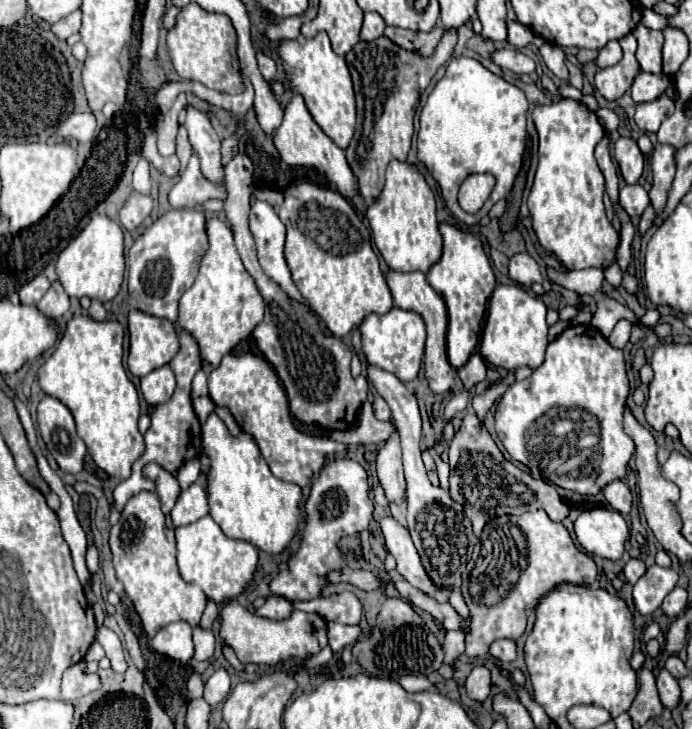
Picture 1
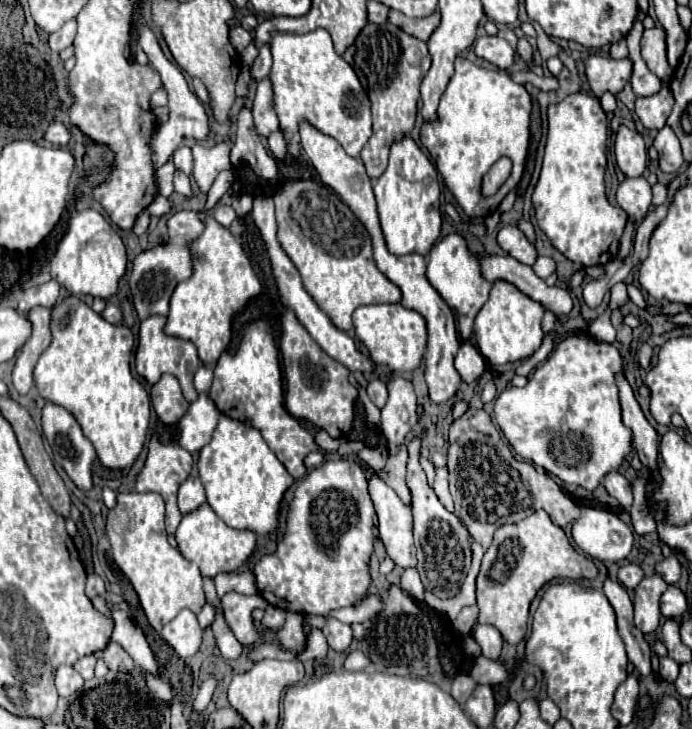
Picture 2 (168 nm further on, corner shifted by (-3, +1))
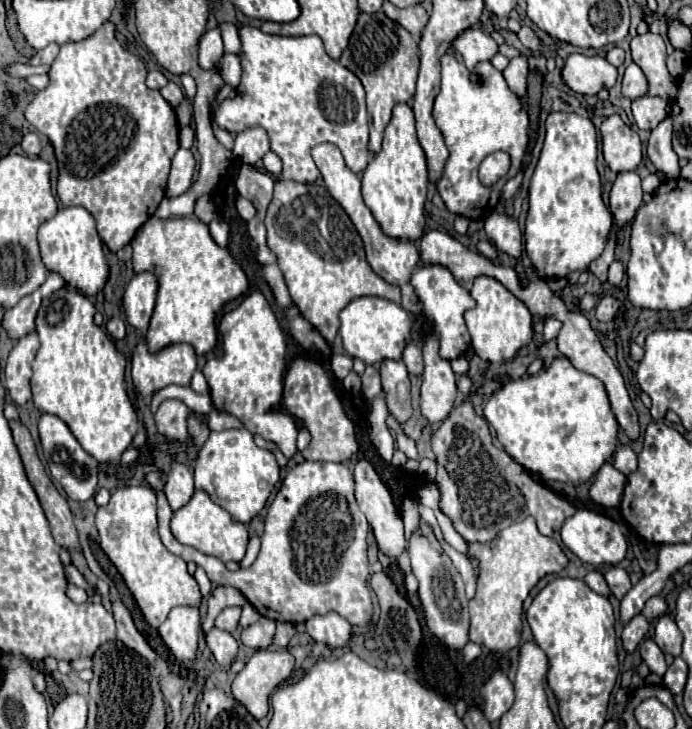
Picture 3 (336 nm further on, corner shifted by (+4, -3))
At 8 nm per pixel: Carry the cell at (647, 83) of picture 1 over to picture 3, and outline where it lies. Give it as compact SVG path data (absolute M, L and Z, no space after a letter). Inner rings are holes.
M628 65L622 79L622 95L628 99L644 97L648 91L648 81L638 65Z

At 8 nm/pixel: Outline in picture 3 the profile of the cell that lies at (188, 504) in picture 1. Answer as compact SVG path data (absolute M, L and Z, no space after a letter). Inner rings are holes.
M172 461L172 467L166 473L166 485L164 485L164 493L170 507L174 511L184 507L184 503L188 503L188 499L192 497L192 491L194 491L194 479L188 465Z

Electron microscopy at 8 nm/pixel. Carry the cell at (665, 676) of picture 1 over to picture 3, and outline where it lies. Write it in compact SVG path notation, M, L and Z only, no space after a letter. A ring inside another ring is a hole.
M644 639L640 643L640 655L642 655L642 661L650 667L652 673L656 675L664 675L666 673L666 661L664 661L664 653L660 651L660 647L656 645L654 639Z

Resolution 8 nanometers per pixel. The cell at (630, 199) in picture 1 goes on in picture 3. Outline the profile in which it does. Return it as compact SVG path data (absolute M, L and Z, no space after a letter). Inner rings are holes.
M624 171L616 177L610 191L610 211L618 221L618 227L632 221L634 213L642 205L642 187L636 171Z

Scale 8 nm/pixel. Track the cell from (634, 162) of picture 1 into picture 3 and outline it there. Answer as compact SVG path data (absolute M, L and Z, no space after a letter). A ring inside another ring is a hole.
M620 115L604 119L602 127L602 153L608 167L616 173L634 171L642 159L642 143L636 131L632 131Z

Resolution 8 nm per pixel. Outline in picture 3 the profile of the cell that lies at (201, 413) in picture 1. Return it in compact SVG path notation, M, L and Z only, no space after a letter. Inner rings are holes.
M138 343L132 355L132 379L140 395L152 395L166 385L190 385L196 363L192 345L178 343L150 353L146 343Z

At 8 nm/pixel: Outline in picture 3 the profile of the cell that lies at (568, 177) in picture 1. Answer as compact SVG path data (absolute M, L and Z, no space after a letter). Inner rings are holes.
M578 113L548 115L546 141L530 179L530 209L524 227L524 249L540 279L562 279L572 271L584 271L604 251L612 213L602 201L596 155L596 129L588 117Z

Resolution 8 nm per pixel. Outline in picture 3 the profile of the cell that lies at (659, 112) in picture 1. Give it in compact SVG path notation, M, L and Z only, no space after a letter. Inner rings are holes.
M650 95L634 99L632 113L634 113L634 121L640 129L654 129L668 115L666 101L660 97L650 97Z

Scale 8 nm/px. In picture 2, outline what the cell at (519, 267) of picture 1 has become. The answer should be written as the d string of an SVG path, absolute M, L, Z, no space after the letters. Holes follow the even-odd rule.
M511 225L501 227L499 233L497 233L497 243L507 255L515 257L523 265L531 267L537 259L535 247L527 241L527 237L517 227L511 227Z

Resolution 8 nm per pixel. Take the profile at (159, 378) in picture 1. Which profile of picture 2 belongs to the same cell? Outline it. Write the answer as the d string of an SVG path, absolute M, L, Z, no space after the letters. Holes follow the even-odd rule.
M165 373L151 387L151 403L157 417L167 425L175 425L177 421L181 421L181 417L189 407L189 403L183 399L179 381L169 373Z

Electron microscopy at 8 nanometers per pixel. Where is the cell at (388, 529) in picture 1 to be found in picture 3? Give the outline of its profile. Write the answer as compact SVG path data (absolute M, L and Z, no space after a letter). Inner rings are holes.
M360 457L354 465L354 483L356 483L356 501L358 501L358 507L360 511L366 515L374 535L376 535L376 541L378 541L378 547L382 553L386 553L390 559L396 559L408 545L406 537L404 537L404 527L402 527L402 519L400 515L396 513L396 507L394 507L394 501L392 501L392 495L388 493L388 489L384 487L384 483L380 481L380 477L376 475L374 467L364 459Z

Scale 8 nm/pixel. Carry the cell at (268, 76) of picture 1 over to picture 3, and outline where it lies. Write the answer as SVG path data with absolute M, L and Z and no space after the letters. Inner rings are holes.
M246 129L236 135L236 145L234 145L234 157L238 157L246 165L256 165L262 161L262 157L270 151L268 135L264 129Z

